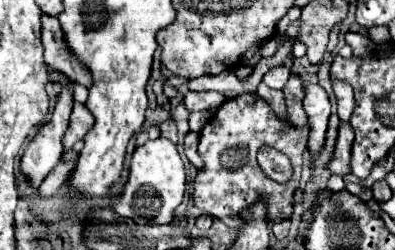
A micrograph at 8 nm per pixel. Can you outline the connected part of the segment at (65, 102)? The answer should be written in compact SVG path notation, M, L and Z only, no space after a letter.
M61 90L51 120L41 128L41 132L31 140L23 158L21 174L31 188L39 188L45 176L61 162L63 154L63 134L69 126L73 96L71 90Z

